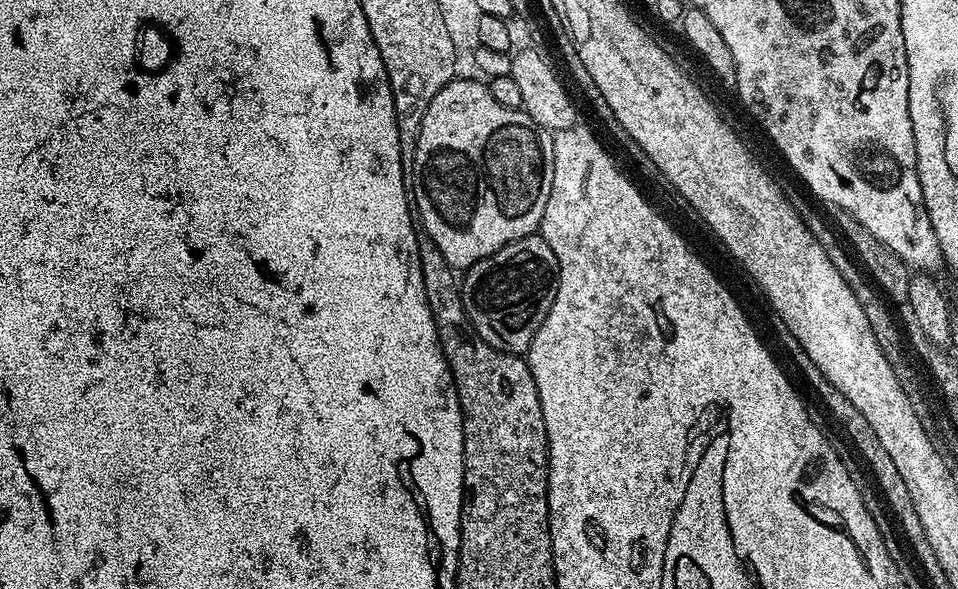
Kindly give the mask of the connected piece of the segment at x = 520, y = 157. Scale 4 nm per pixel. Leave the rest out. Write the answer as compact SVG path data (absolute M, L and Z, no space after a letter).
M453 78L446 87L438 90L438 94L434 94L434 102L430 102L430 106L424 115L424 120L420 124L414 161L416 177L413 180L411 177L410 192L414 197L414 208L418 213L419 223L422 228L422 223L424 223L424 228L428 231L425 232L427 239L433 240L438 246L438 250L442 250L442 254L450 267L454 270L467 270L482 258L502 250L510 242L533 235L539 229L546 210L546 198L550 198L550 186L554 182L554 142L552 138L553 133L542 126L538 126L538 122L534 118L530 118L521 109L507 108L498 102L494 102L494 94L490 94L487 83L479 80L458 80Z

